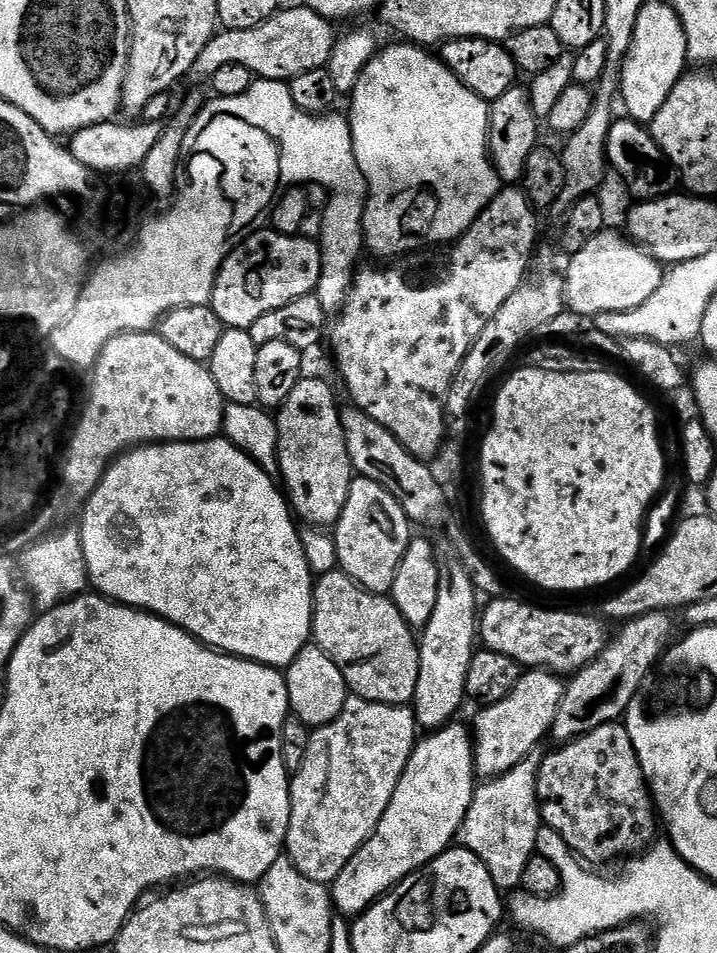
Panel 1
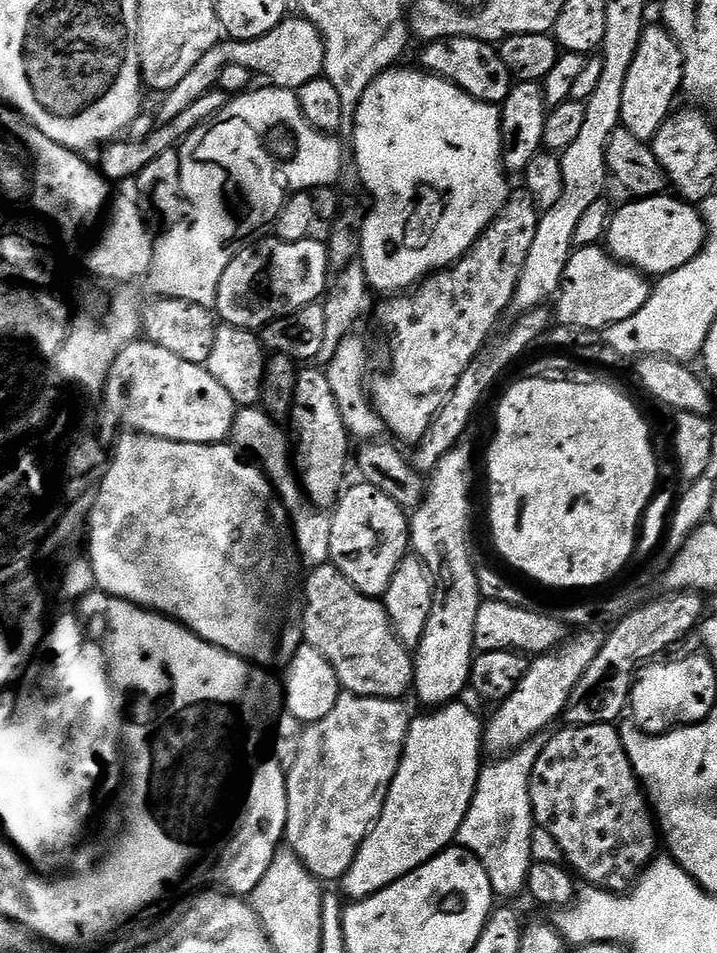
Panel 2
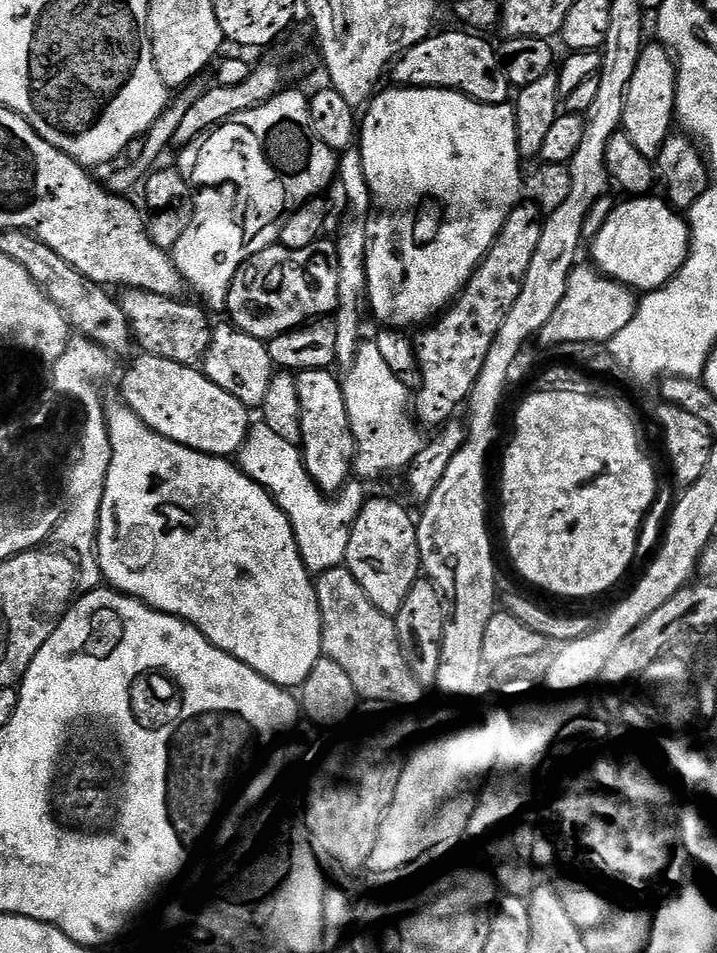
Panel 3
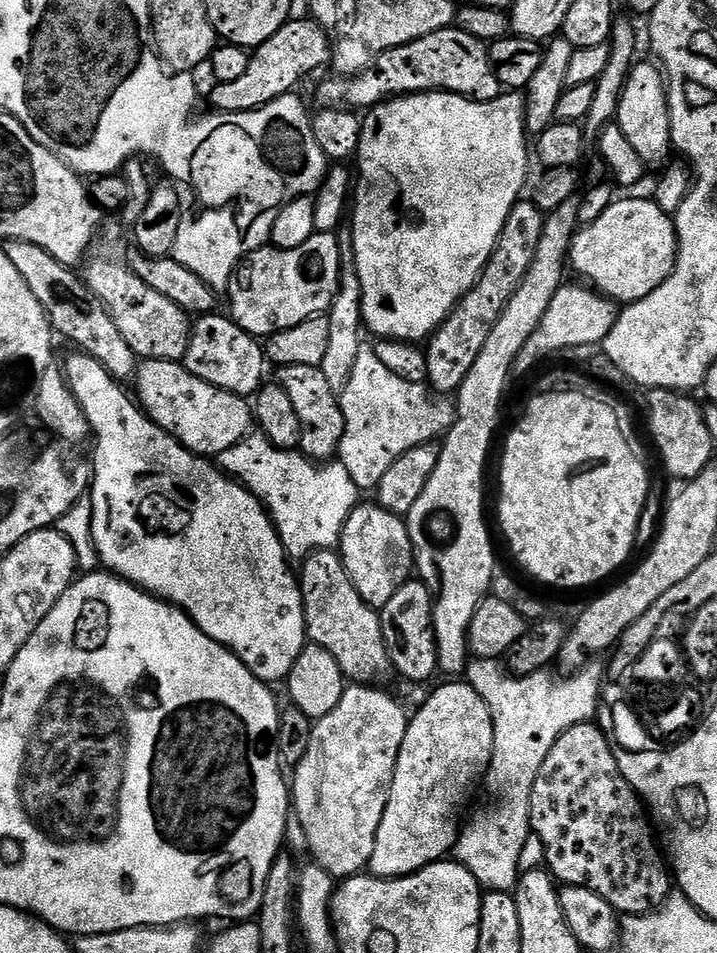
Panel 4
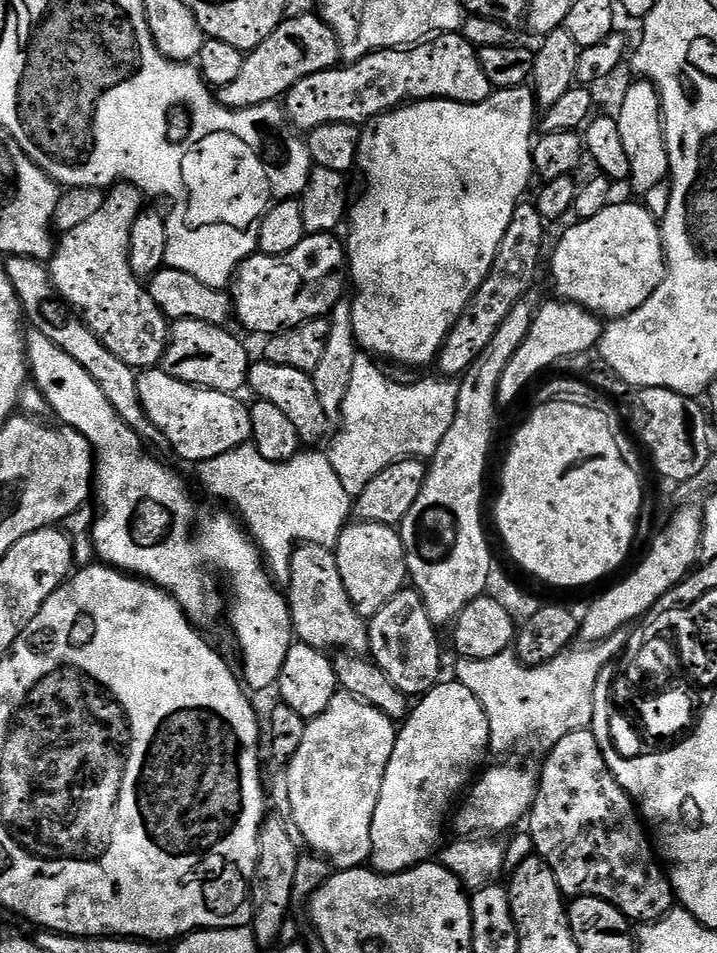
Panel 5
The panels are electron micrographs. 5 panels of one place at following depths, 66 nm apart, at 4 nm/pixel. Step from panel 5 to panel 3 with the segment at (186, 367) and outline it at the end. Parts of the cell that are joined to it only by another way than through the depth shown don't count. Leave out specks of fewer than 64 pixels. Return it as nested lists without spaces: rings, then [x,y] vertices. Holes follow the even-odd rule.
[[[225,322],[211,329],[212,337],[208,349],[202,357],[202,371],[214,382],[214,386],[222,386],[226,394],[238,398],[249,410],[259,409],[266,398],[266,386],[272,381],[274,365],[268,345],[263,340],[246,334],[241,328]]]

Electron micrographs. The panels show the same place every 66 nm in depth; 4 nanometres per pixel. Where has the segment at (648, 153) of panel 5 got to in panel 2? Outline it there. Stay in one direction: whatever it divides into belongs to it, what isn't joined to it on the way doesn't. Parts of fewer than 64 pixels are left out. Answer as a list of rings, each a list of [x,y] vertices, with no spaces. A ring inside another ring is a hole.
[[[663,26],[645,27],[642,38],[638,42],[638,50],[634,54],[634,62],[630,66],[630,74],[626,74],[626,86],[622,89],[622,114],[620,123],[634,138],[651,142],[658,134],[658,130],[668,121],[670,113],[673,111],[672,103],[676,100],[676,95],[681,95],[684,83],[684,55],[678,46],[678,42],[672,37],[671,32]]]

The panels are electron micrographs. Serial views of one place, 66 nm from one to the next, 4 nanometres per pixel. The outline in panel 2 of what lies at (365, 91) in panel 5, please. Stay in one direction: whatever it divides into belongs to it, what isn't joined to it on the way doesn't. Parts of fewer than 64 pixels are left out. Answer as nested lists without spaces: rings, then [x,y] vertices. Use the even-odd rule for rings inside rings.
[[[455,36],[445,40],[425,43],[420,52],[419,67],[433,76],[441,76],[458,85],[466,94],[487,104],[503,105],[514,83],[506,62],[502,62],[499,51],[487,40],[475,40],[465,36]]]

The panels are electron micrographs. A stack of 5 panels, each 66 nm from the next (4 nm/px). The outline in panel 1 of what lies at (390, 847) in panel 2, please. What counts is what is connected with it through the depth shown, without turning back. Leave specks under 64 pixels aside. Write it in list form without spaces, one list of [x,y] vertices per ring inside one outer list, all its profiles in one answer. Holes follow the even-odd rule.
[[[453,722],[429,731],[425,736],[428,736],[425,740],[424,737],[417,739],[410,754],[410,762],[406,762],[406,770],[394,790],[394,798],[390,798],[390,806],[386,806],[386,814],[382,814],[374,834],[357,850],[354,858],[346,862],[346,870],[342,870],[342,874],[338,874],[336,881],[330,885],[335,911],[345,917],[355,918],[365,912],[381,896],[387,896],[401,880],[419,868],[426,867],[453,847],[460,835],[460,827],[472,805],[472,793],[478,787],[472,733],[465,725],[463,728],[460,722]]]

